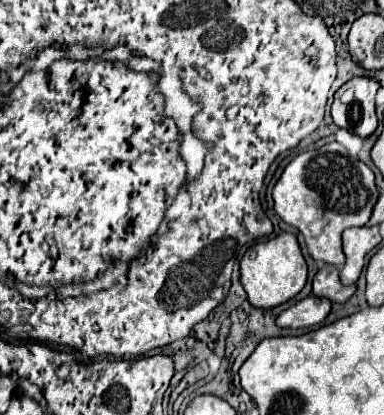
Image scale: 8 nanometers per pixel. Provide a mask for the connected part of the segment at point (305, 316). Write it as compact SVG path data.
M306 297L302 301L298 301L296 305L288 307L286 311L282 311L276 319L278 327L292 327L292 329L302 329L302 327L312 327L318 325L326 319L326 315L330 313L332 303L328 299L322 297Z

